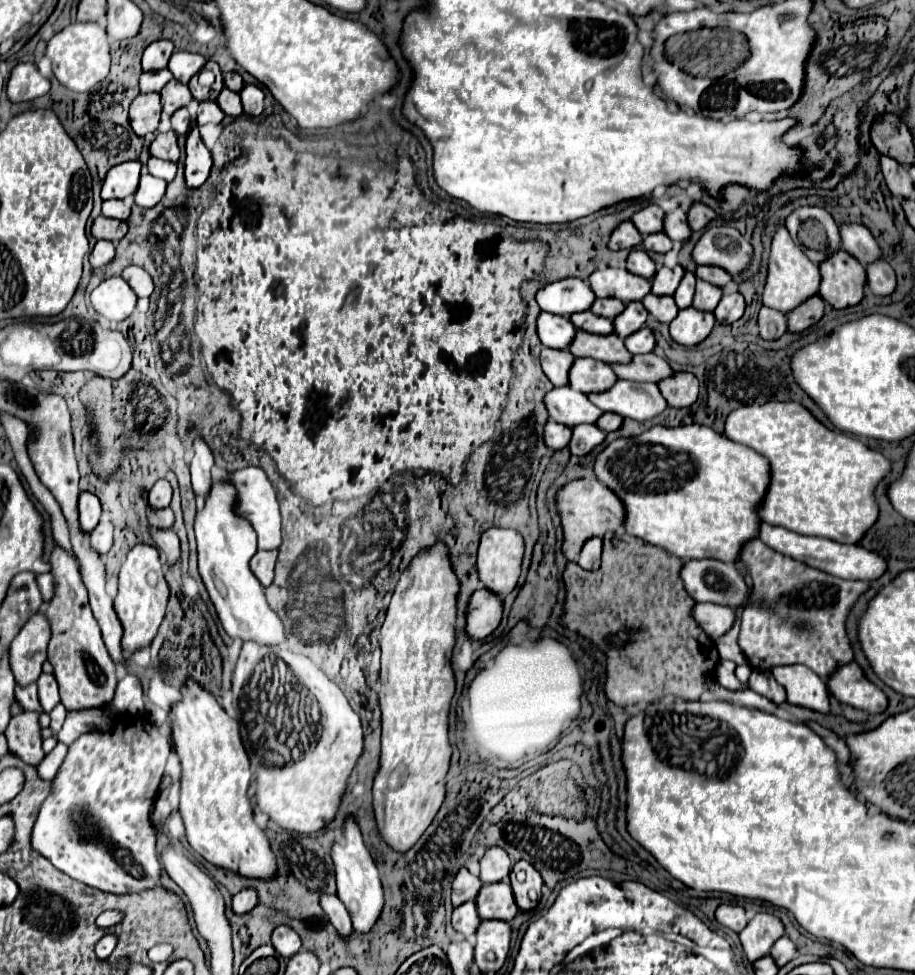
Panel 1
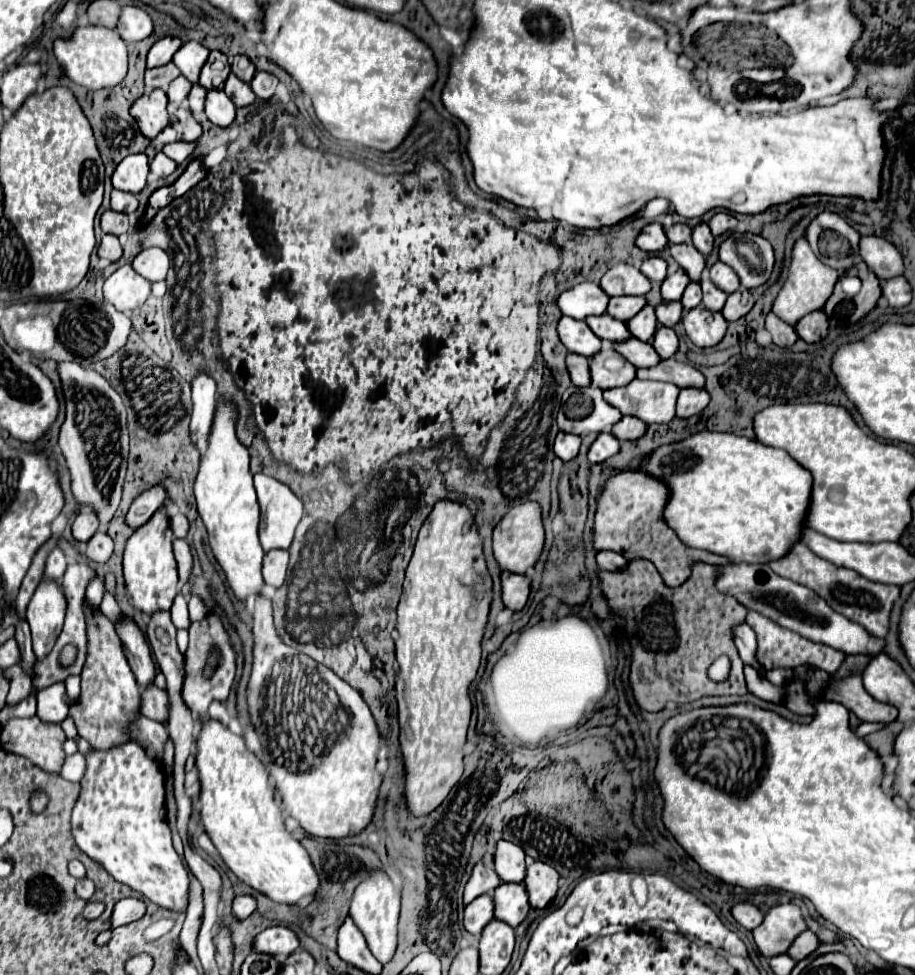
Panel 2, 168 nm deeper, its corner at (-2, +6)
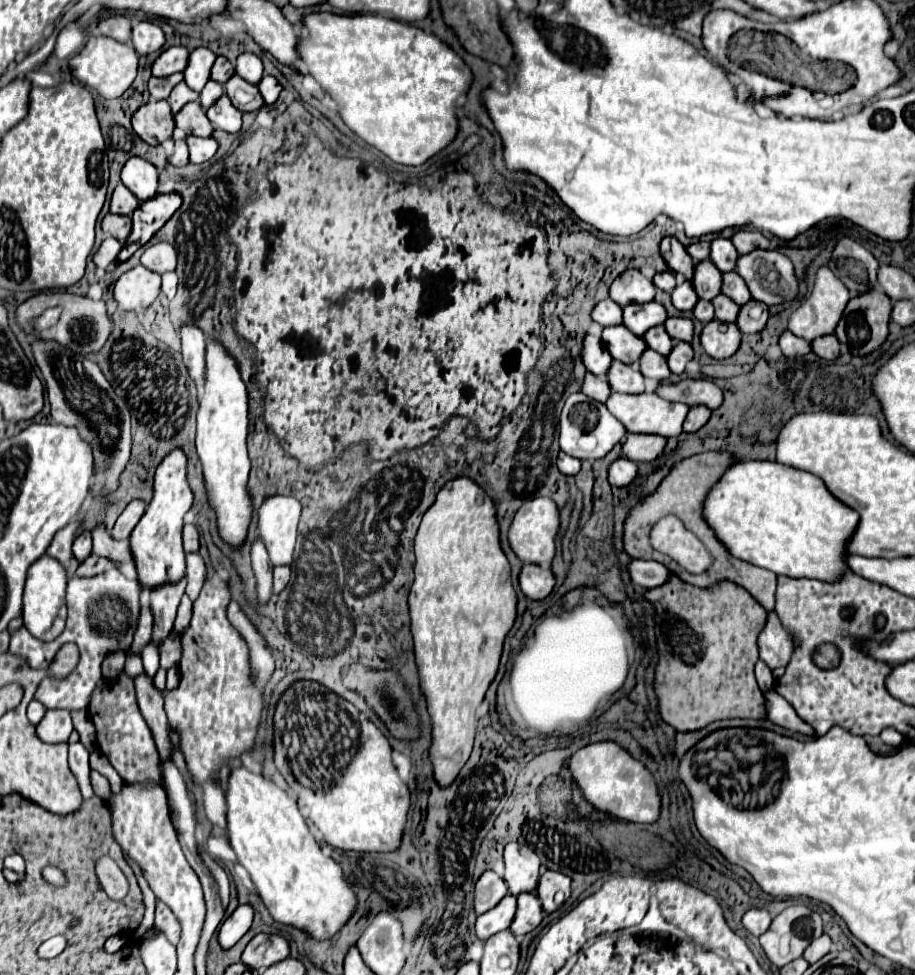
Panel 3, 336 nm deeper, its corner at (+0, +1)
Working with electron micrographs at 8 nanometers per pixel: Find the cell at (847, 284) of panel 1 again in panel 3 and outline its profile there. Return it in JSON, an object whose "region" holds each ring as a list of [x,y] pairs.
{"region":[[[866,291],[848,301],[840,323],[836,325],[838,341],[852,355],[866,355],[880,347],[888,335],[892,301],[882,291]]]}

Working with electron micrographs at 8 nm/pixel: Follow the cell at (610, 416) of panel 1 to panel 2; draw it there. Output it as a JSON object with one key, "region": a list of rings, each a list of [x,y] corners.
{"region":[[[624,416],[622,422],[614,424],[614,428],[612,428],[612,434],[618,440],[638,440],[646,432],[648,432],[648,424],[638,420],[638,418],[634,418],[634,416]]]}

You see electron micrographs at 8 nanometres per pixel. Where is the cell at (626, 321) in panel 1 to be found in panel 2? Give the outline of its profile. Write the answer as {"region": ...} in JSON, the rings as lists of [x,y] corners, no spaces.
{"region":[[[646,306],[646,310],[642,310],[642,314],[636,314],[630,322],[630,332],[634,338],[642,340],[642,342],[652,342],[654,334],[656,334],[656,314],[654,314],[654,308],[652,306]]]}

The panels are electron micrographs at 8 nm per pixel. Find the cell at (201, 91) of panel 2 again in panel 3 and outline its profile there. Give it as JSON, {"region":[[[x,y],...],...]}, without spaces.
{"region":[[[208,81],[200,93],[200,105],[204,105],[208,109],[220,95],[224,95],[224,85],[220,85],[216,81]]]}

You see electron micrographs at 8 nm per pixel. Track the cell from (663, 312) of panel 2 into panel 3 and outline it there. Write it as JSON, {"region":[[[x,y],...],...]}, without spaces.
{"region":[[[668,317],[664,321],[664,329],[676,341],[690,341],[692,339],[692,321],[686,317]]]}

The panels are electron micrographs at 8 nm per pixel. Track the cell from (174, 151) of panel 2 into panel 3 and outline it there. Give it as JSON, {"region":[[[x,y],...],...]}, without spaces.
{"region":[[[186,135],[186,143],[188,143],[188,153],[190,153],[190,163],[204,163],[204,161],[208,161],[208,159],[212,159],[212,155],[218,149],[218,143],[212,137],[202,139],[202,137]]]}

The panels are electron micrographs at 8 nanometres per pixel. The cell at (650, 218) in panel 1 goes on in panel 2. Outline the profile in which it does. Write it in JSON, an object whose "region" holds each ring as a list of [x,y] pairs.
{"region":[[[674,224],[664,230],[666,230],[666,236],[670,238],[672,244],[692,244],[692,228],[688,228],[684,224]]]}

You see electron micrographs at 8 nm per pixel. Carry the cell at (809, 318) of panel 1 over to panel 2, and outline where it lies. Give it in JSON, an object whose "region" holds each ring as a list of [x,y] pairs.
{"region":[[[814,312],[814,314],[808,314],[808,318],[802,318],[802,322],[798,322],[796,326],[796,332],[802,340],[814,344],[814,342],[820,342],[826,338],[828,334],[828,318],[824,312]]]}

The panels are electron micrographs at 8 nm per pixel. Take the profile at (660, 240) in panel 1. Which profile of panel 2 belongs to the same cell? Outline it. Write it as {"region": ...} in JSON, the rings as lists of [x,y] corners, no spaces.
{"region":[[[670,244],[668,252],[674,256],[674,260],[686,270],[692,282],[702,280],[702,272],[706,270],[706,258],[698,254],[698,250],[692,244]]]}

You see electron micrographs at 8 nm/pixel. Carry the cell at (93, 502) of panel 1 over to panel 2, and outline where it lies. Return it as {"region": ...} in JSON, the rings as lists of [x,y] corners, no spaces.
{"region":[[[78,514],[74,524],[72,524],[72,536],[78,540],[78,542],[88,542],[94,532],[98,530],[98,520],[94,518],[94,514]]]}

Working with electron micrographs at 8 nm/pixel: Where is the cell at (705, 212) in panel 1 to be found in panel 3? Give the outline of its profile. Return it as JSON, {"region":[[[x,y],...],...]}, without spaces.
{"region":[[[740,229],[740,231],[736,231],[732,235],[730,241],[734,243],[738,253],[748,253],[748,251],[752,251],[756,247],[768,249],[768,239],[762,233],[758,233],[758,231],[744,231],[744,229]]]}

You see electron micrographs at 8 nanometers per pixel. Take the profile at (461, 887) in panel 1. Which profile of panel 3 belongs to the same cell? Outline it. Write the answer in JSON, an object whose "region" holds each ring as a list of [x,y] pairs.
{"region":[[[484,871],[480,879],[476,881],[474,889],[474,911],[476,915],[492,909],[504,895],[508,893],[508,887],[502,877],[498,877],[494,871]]]}

